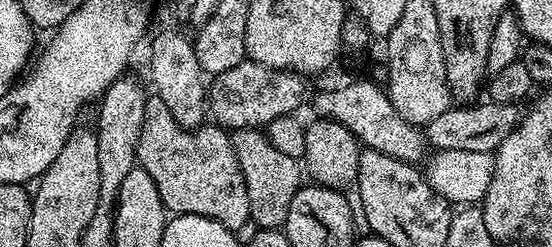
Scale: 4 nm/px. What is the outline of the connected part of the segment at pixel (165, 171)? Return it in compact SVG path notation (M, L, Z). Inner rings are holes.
M159 95L149 96L146 103L146 115L142 119L142 135L138 139L136 160L139 168L144 169L154 179L154 187L158 187L158 195L162 195L162 203L169 214L198 215L209 217L225 225L227 229L240 231L245 224L249 224L248 196L246 183L242 179L242 171L238 167L236 149L231 143L225 144L224 169L208 169L208 149L204 146L204 137L200 131L193 131L177 121L176 116L162 103Z

